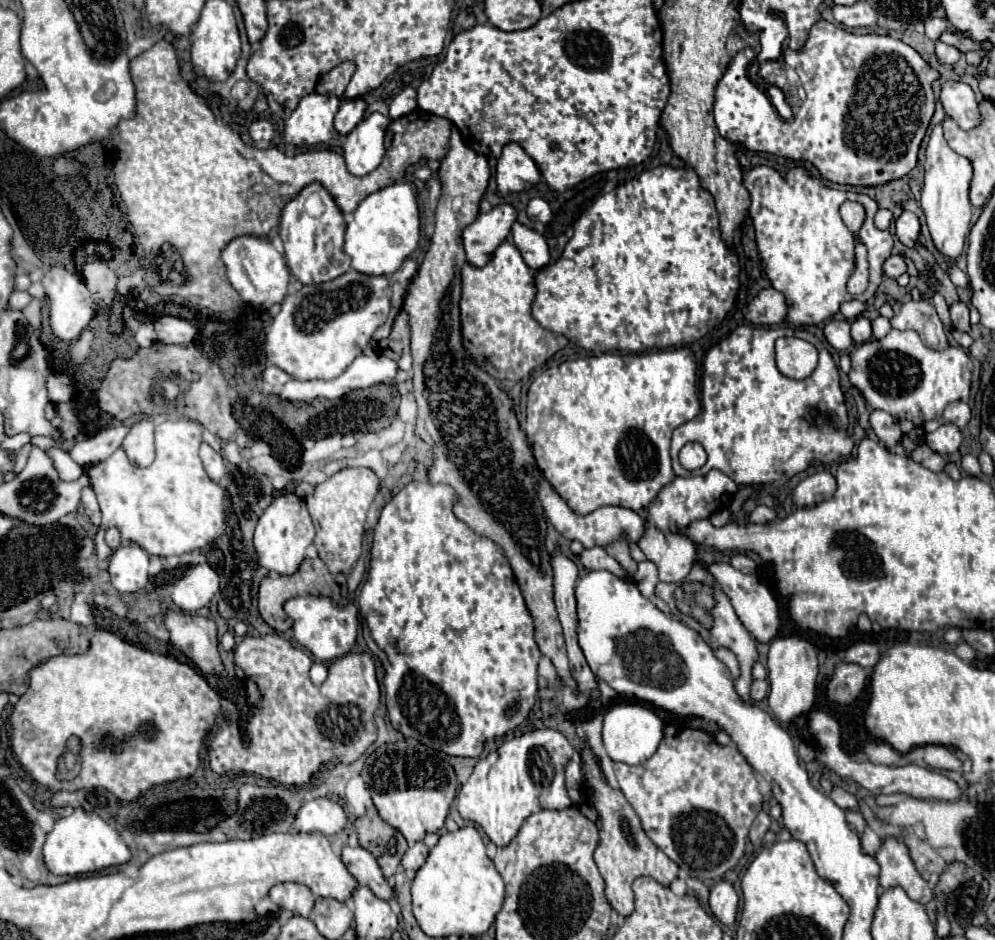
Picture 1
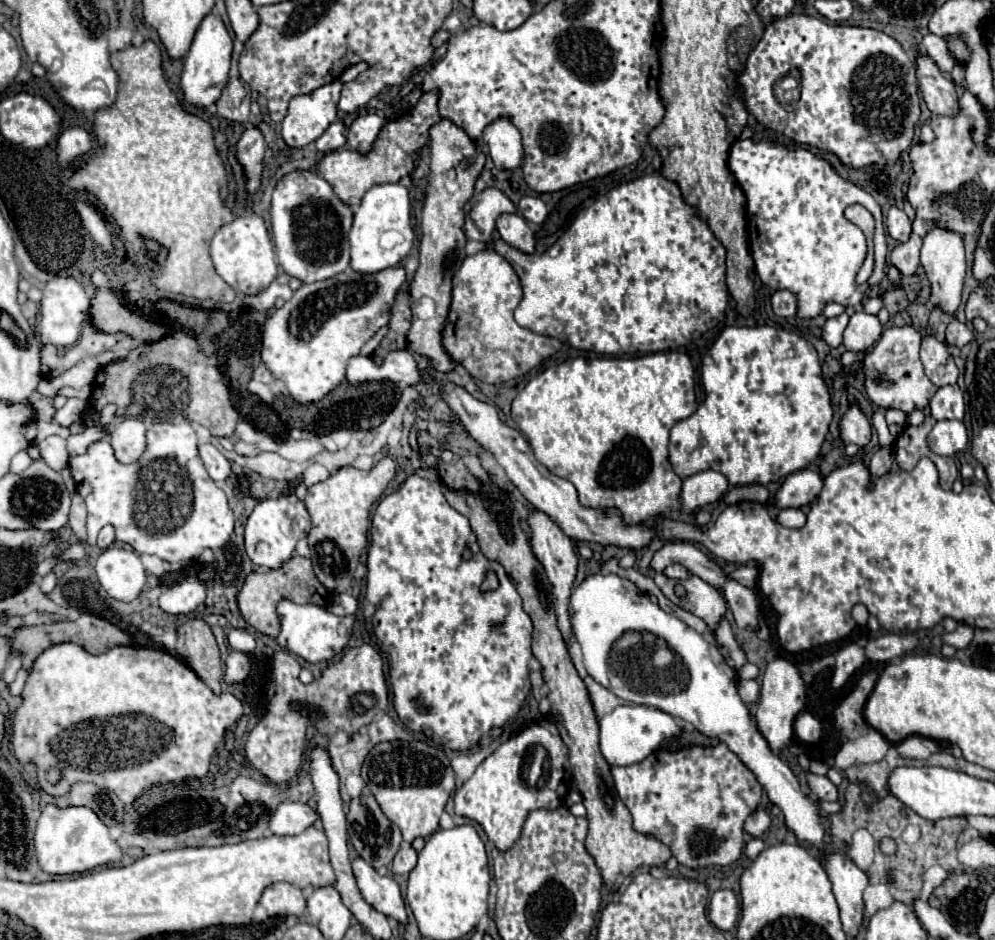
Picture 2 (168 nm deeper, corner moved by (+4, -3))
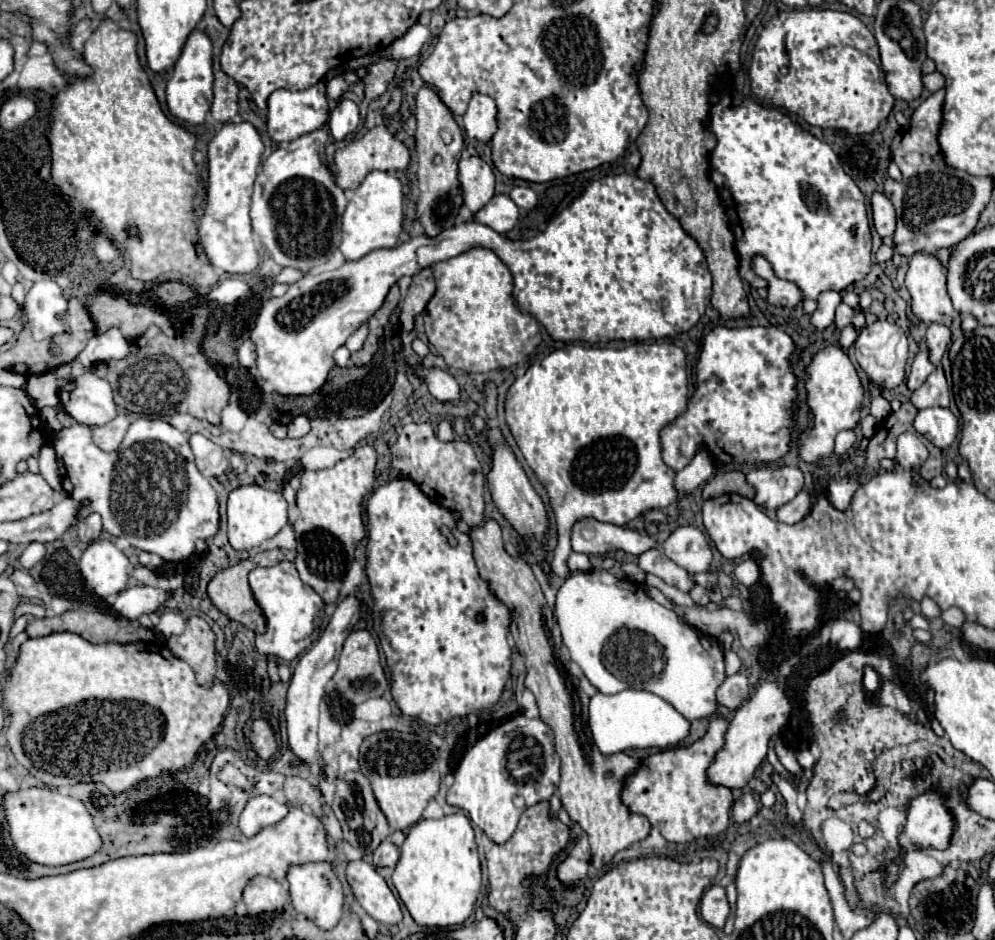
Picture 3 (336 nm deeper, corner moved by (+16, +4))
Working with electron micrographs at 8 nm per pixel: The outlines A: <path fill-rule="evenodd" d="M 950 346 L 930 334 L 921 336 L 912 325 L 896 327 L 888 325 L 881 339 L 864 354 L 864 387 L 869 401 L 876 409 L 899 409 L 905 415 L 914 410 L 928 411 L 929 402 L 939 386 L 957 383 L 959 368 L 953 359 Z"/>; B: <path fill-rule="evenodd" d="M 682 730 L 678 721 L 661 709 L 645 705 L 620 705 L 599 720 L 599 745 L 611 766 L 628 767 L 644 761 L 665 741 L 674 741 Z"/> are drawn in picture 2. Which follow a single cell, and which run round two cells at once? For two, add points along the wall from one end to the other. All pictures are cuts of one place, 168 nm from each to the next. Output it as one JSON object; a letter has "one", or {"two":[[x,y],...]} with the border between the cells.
{"A":{"two":[[922,337],[918,348],[918,356],[925,375],[938,386]]},"B":"one"}

